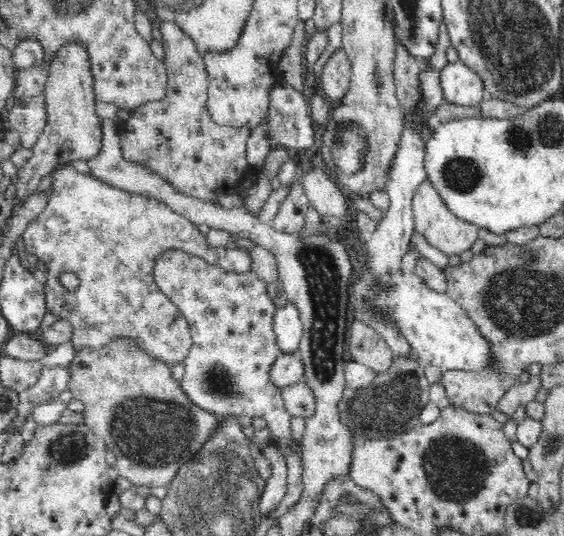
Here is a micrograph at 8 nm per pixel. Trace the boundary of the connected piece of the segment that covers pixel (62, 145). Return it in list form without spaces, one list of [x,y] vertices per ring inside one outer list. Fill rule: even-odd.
[[[66,45],[60,57],[50,67],[48,87],[46,87],[48,121],[44,132],[33,146],[33,157],[19,171],[16,181],[16,195],[24,197],[38,187],[38,182],[48,173],[74,161],[95,159],[101,151],[103,130],[101,117],[95,112],[95,95],[91,88],[91,73],[85,63],[85,53],[77,45]]]

